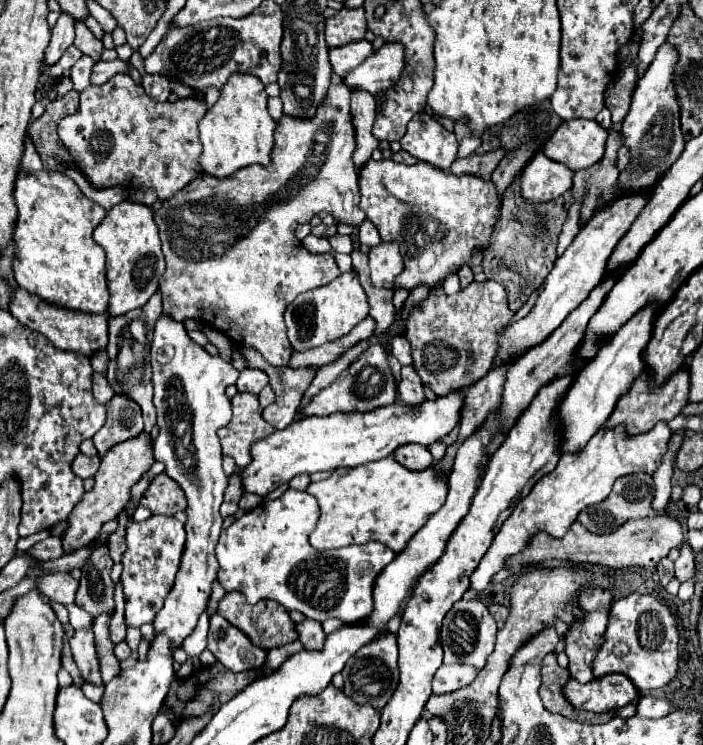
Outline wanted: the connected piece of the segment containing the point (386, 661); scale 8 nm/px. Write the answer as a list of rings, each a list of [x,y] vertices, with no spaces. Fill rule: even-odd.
[[[388,632],[382,638],[376,638],[374,642],[362,646],[362,650],[358,650],[358,654],[354,654],[354,658],[350,658],[350,662],[346,662],[342,676],[344,676],[342,690],[346,696],[350,696],[358,704],[372,704],[376,710],[382,710],[386,706],[386,702],[390,700],[390,696],[394,694],[394,690],[398,686],[398,676],[400,676],[396,636],[392,632]]]

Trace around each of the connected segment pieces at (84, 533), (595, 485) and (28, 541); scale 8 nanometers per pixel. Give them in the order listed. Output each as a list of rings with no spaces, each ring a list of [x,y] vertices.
[[[142,432],[134,440],[126,440],[126,442],[118,444],[110,452],[106,452],[102,456],[100,470],[94,476],[94,480],[96,480],[94,488],[84,494],[84,498],[76,504],[76,508],[72,510],[72,514],[68,518],[68,530],[62,536],[64,552],[74,552],[78,548],[84,548],[94,538],[98,538],[102,524],[108,520],[114,520],[124,510],[122,506],[126,506],[126,502],[130,500],[130,488],[140,480],[140,476],[146,470],[150,470],[152,464],[154,464],[152,438],[146,432]]]
[[[658,422],[650,432],[638,434],[638,436],[628,434],[626,426],[620,424],[616,428],[610,428],[610,430],[606,428],[594,434],[594,438],[586,444],[582,452],[566,454],[564,458],[560,458],[558,466],[550,474],[542,476],[534,484],[530,494],[522,498],[522,502],[518,502],[514,512],[506,518],[506,522],[494,536],[492,546],[484,554],[482,562],[478,564],[476,572],[470,576],[472,588],[476,592],[486,590],[486,586],[490,584],[490,578],[502,570],[504,560],[524,550],[530,536],[534,536],[536,532],[546,530],[548,534],[562,538],[566,530],[570,528],[570,524],[576,520],[580,510],[602,502],[610,494],[616,478],[626,476],[626,474],[636,474],[636,472],[654,474],[654,470],[660,466],[662,456],[668,448],[670,434],[672,432],[668,428],[668,422]]]
[[[44,530],[44,532],[38,532],[38,534],[32,534],[32,536],[26,536],[26,538],[20,538],[18,540],[18,550],[28,550],[28,548],[32,548],[36,542],[40,542],[40,540],[44,540],[46,536],[48,536],[50,532],[48,530]]]

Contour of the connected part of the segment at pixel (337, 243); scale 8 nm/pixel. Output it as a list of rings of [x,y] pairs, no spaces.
[[[334,234],[334,236],[330,238],[330,246],[332,246],[334,252],[344,252],[344,254],[350,254],[352,248],[354,248],[352,240],[346,238],[346,236],[340,236],[340,234]]]

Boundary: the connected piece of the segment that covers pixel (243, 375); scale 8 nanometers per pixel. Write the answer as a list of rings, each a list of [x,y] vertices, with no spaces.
[[[246,368],[240,372],[240,378],[236,382],[238,392],[250,392],[250,394],[260,394],[260,390],[268,384],[268,376],[262,370],[252,370]]]

